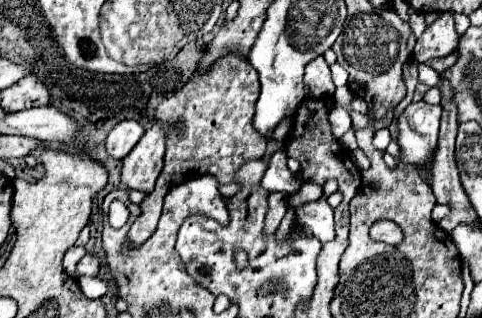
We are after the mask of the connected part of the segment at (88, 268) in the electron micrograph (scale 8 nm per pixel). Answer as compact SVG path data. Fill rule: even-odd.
M84 255L78 263L78 275L98 275L102 261L98 259L98 255Z

